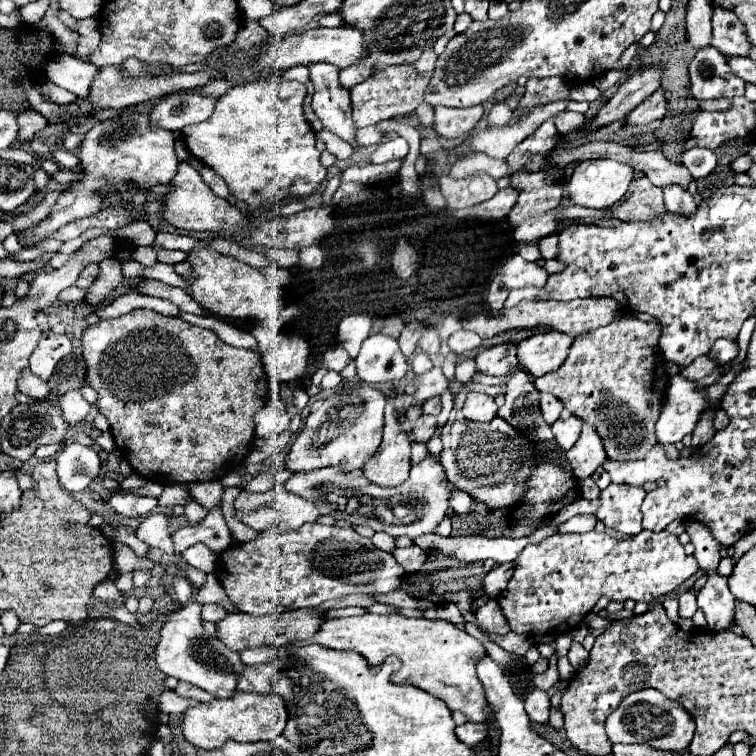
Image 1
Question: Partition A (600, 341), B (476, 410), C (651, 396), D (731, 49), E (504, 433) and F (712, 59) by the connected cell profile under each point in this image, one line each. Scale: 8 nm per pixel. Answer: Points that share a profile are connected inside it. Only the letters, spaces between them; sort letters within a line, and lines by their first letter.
A C
B
D
E
F

